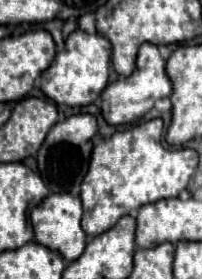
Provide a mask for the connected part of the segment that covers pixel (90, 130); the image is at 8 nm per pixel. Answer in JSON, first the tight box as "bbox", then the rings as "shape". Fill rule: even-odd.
{"bbox":[37,115,97,195],"shape":[[[73,115],[57,125],[47,133],[39,153],[37,153],[37,169],[43,179],[43,183],[49,187],[51,193],[69,193],[69,195],[79,195],[79,185],[87,173],[89,167],[89,157],[93,143],[91,139],[97,133],[97,121],[93,115]]]}

